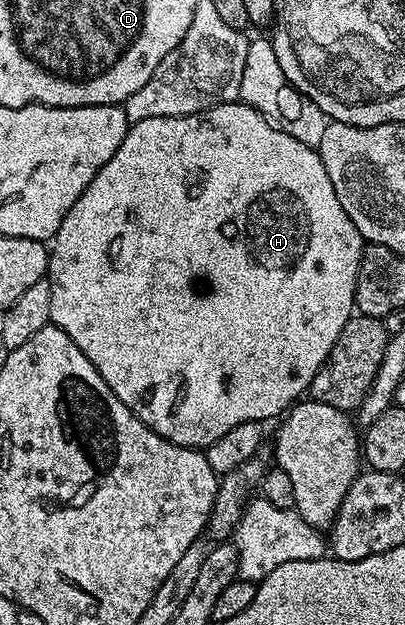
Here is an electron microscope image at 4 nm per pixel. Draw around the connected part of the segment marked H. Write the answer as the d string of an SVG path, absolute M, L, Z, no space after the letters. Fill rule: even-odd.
M235 101L218 103L195 115L148 117L148 121L127 126L124 141L112 153L112 161L92 177L88 189L80 193L76 205L60 221L60 229L48 251L52 289L50 323L64 329L76 341L80 353L92 361L108 389L148 429L181 447L205 449L212 441L224 437L228 429L236 429L236 425L277 420L309 392L312 377L316 377L329 357L336 337L340 337L340 329L355 314L354 294L363 246L362 235L352 225L352 217L344 213L344 205L340 205L340 197L336 197L336 189L328 181L328 169L324 169L317 150L276 129L256 109Z

